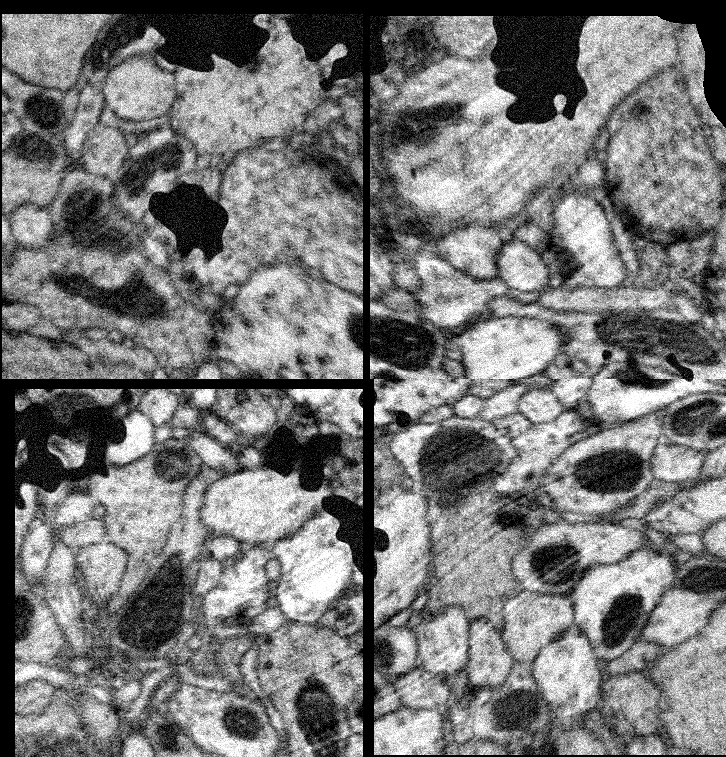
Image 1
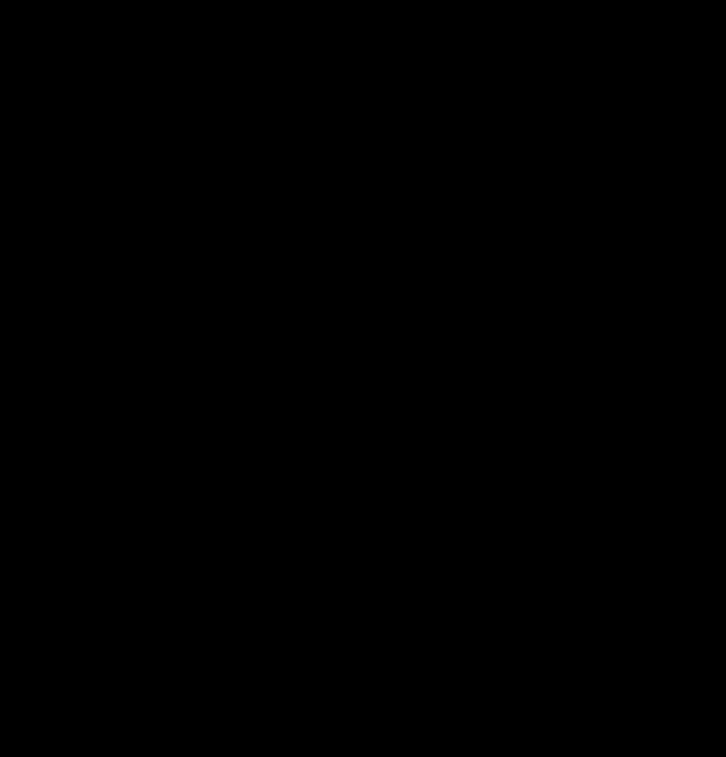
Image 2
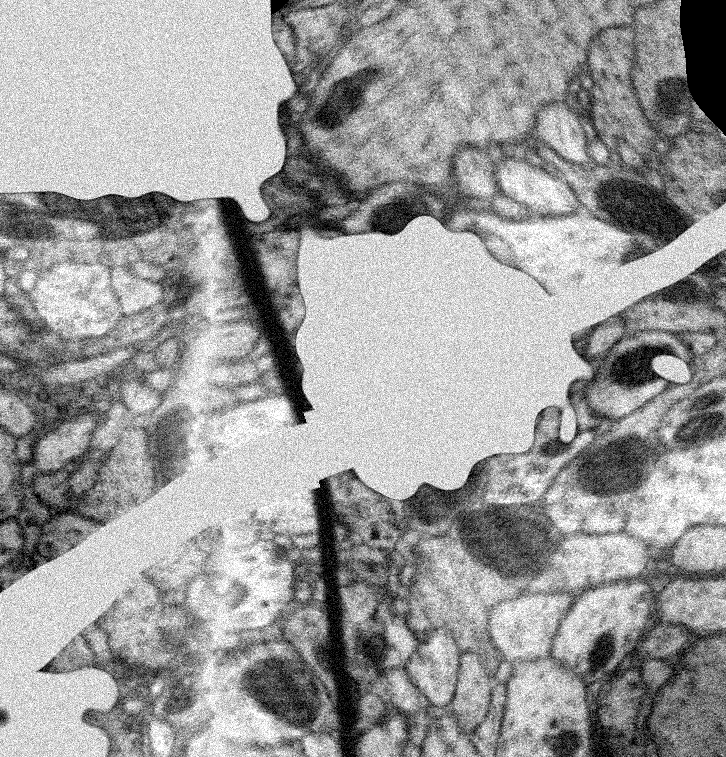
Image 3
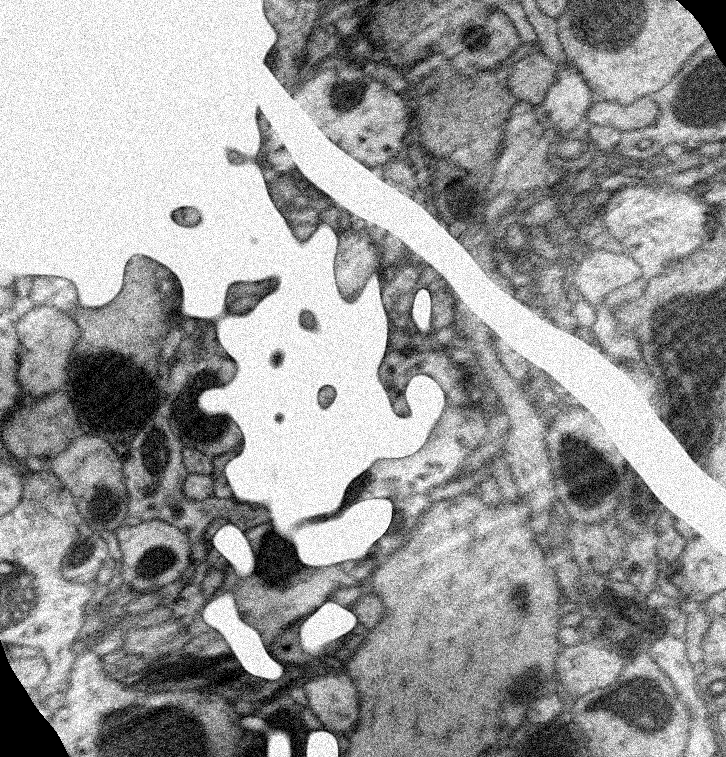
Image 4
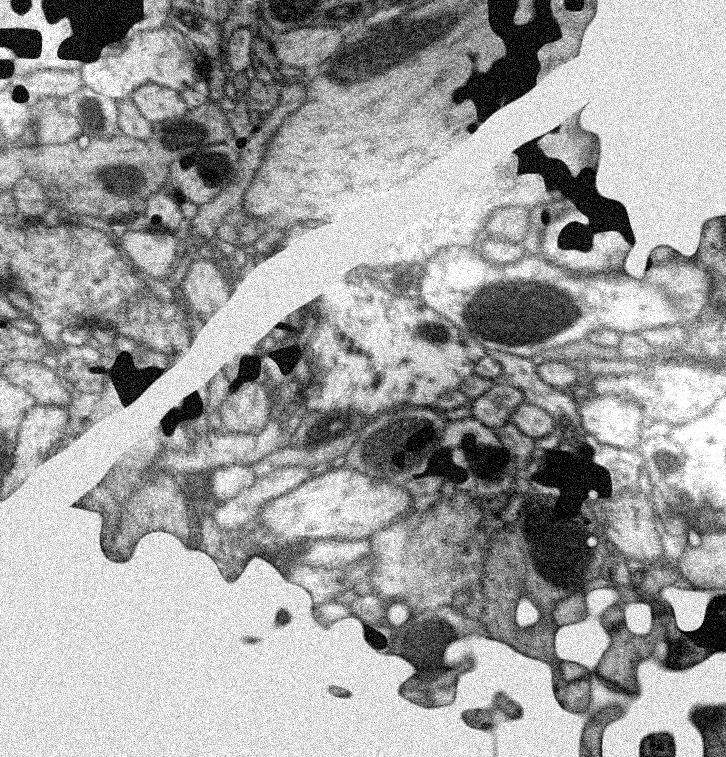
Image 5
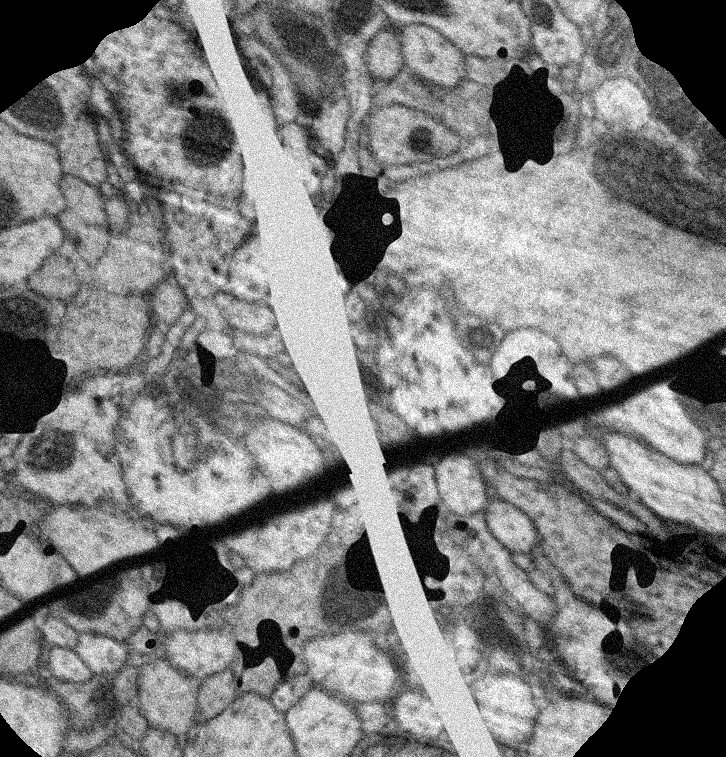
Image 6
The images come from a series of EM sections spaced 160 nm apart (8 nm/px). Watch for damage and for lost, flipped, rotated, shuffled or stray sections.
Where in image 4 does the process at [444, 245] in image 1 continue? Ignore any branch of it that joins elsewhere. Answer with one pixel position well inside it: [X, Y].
[368, 609]

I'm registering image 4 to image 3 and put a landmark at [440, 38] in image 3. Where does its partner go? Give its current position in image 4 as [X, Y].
[459, 687]

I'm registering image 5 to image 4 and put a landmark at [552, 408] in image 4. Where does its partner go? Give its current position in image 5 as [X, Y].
[207, 215]

